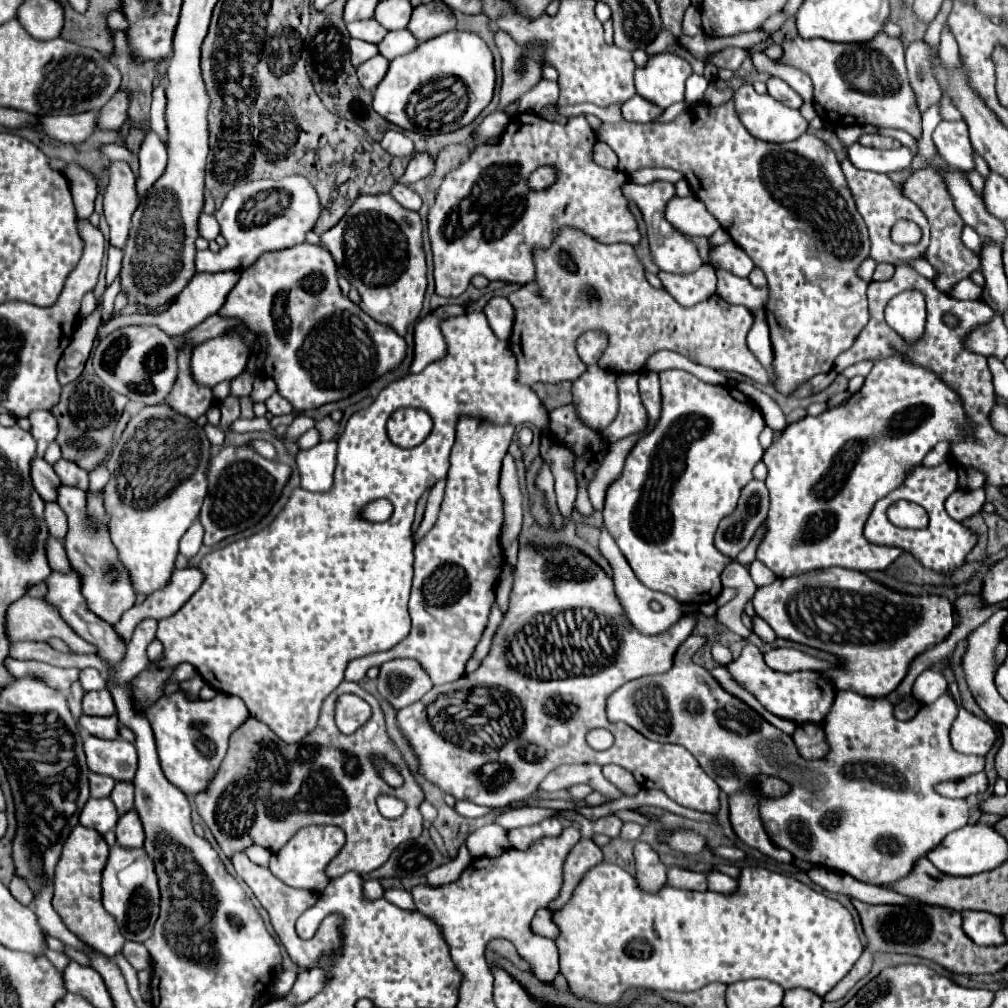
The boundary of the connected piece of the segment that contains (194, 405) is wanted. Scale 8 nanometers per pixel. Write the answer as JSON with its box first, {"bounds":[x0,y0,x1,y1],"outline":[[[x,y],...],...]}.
{"bounds":[163,344,213,421],"outline":[[[185,344],[179,354],[179,380],[175,380],[175,388],[171,388],[171,396],[167,396],[163,404],[171,404],[175,411],[194,421],[207,412],[209,404],[213,404],[213,394],[211,388],[201,388],[193,382],[189,358],[191,346]]]}

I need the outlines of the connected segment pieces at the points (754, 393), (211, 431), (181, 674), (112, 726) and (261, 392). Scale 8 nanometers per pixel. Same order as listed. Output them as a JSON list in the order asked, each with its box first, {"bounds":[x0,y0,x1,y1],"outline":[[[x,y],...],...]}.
[{"bounds":[735,382,785,430],"outline":[[[741,382],[741,384],[735,384],[745,396],[749,396],[759,408],[761,412],[765,414],[765,420],[767,420],[767,426],[771,430],[783,430],[785,428],[785,416],[781,412],[781,408],[767,396],[763,394],[761,390],[757,390],[753,384],[747,384],[747,382]]]},{"bounds":[205,424,223,446],"outline":[[[205,424],[205,434],[213,446],[223,446],[223,430],[213,424]]]},{"bounds":[166,663,196,685],"outline":[[[181,663],[174,667],[173,672],[166,682],[166,685],[172,682],[182,682],[190,677],[193,676],[193,674],[196,673],[196,669],[189,663]]]},{"bounds":[79,716,119,740],"outline":[[[81,716],[79,718],[79,726],[83,730],[87,730],[91,736],[97,736],[97,738],[107,738],[107,740],[115,740],[119,734],[117,734],[117,728],[119,728],[119,720],[117,716],[107,716],[107,718],[99,718],[99,716]]]},{"bounds":[251,376,275,402],"outline":[[[259,376],[259,378],[255,378],[255,382],[253,382],[251,400],[253,400],[253,402],[265,402],[273,392],[275,392],[275,384],[271,384],[269,378]]]}]

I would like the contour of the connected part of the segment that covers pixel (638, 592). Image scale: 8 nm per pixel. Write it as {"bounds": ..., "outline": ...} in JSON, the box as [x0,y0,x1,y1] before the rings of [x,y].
{"bounds":[599,528,681,634],"outline":[[[601,528],[599,548],[601,548],[601,554],[607,558],[611,570],[613,570],[611,580],[613,580],[615,596],[617,596],[617,600],[619,600],[619,604],[621,604],[621,608],[623,608],[623,616],[629,620],[629,624],[631,624],[635,630],[643,632],[643,634],[665,632],[667,628],[671,628],[671,626],[679,620],[679,616],[681,616],[681,604],[679,604],[675,598],[671,598],[671,596],[667,596],[667,594],[663,594],[663,592],[655,592],[655,590],[649,590],[647,586],[643,586],[643,584],[635,578],[631,566],[627,564],[627,560],[623,558],[621,550],[619,550],[617,544],[615,544],[615,540],[607,534],[605,528]]]}

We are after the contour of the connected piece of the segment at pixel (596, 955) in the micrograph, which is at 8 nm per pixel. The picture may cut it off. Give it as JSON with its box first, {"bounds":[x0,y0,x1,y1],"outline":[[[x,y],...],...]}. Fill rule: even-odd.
{"bounds":[555,862,863,1004],"outline":[[[601,862],[583,876],[571,902],[555,910],[555,922],[561,930],[555,940],[559,948],[559,964],[571,990],[601,1004],[617,1002],[631,986],[691,992],[711,982],[733,984],[755,978],[781,984],[785,991],[802,987],[823,997],[843,980],[843,976],[847,976],[863,950],[853,918],[845,906],[791,876],[755,866],[745,866],[739,876],[739,890],[725,896],[717,892],[677,890],[669,884],[651,894],[623,868]]]}

